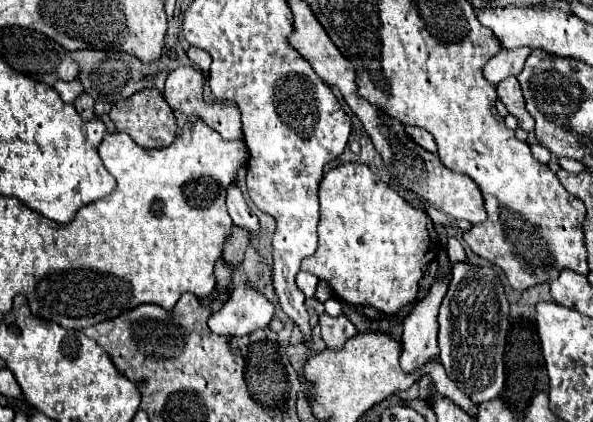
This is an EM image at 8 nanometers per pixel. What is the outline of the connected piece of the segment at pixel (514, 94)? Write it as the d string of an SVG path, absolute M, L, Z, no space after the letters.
M513 76L505 78L503 82L497 84L497 94L499 94L499 100L507 106L509 114L513 114L519 120L519 126L527 132L533 132L535 130L535 120L525 108L525 98L523 98L519 80L513 78Z

